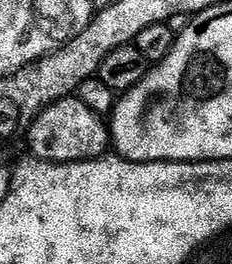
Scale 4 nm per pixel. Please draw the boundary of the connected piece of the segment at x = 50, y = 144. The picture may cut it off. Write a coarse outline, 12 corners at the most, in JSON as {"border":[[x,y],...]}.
{"border":[[78,97],[51,103],[26,128],[47,163],[99,159],[110,127]]}

